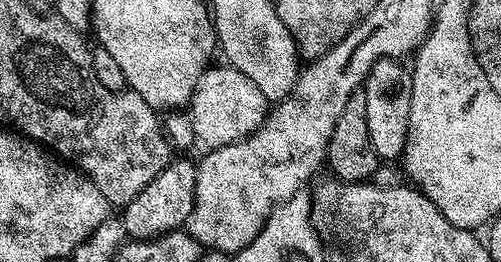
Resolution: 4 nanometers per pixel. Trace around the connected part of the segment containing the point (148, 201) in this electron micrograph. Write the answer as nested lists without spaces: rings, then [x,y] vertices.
[[[174,158],[141,192],[125,204],[123,218],[125,234],[130,240],[154,239],[169,231],[184,228],[189,222],[189,214],[195,201],[196,166],[185,159]]]

